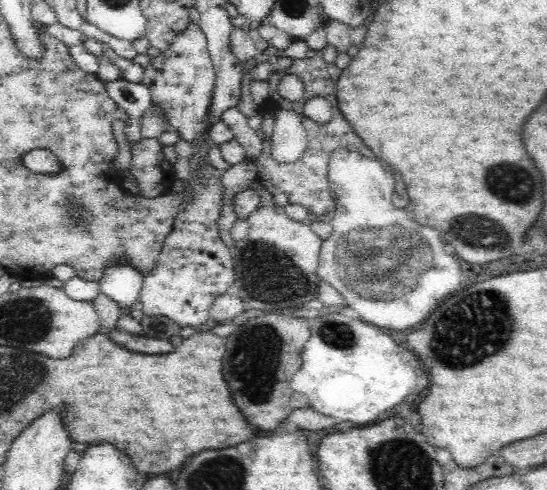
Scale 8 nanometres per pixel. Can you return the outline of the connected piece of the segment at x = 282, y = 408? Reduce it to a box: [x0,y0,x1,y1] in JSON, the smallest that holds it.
[224,313,312,430]

